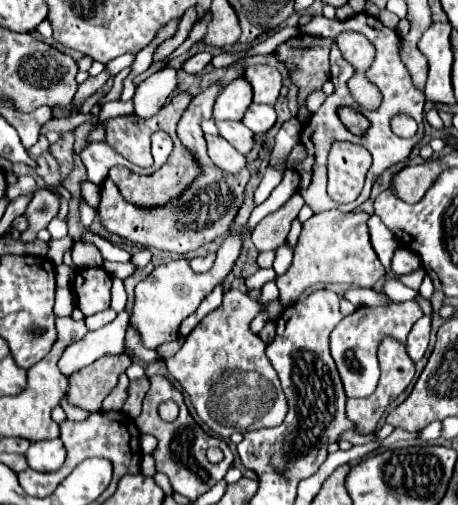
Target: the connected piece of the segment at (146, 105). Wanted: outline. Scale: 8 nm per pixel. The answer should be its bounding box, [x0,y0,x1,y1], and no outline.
[134,68,178,118]

